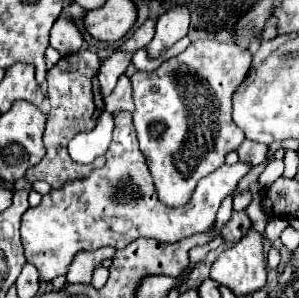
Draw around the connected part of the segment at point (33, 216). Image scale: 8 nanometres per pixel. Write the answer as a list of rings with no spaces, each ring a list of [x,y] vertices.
[[[114,117],[114,121],[116,129],[106,153],[106,165],[94,169],[86,179],[66,181],[62,189],[44,195],[42,203],[30,207],[22,217],[22,245],[26,259],[38,269],[40,279],[44,281],[64,275],[78,251],[94,251],[106,245],[122,249],[138,237],[176,243],[194,233],[206,231],[214,223],[222,199],[234,193],[242,177],[252,169],[252,165],[240,161],[234,165],[222,165],[198,183],[186,207],[170,209],[156,197],[152,175],[138,149],[132,117]]]

